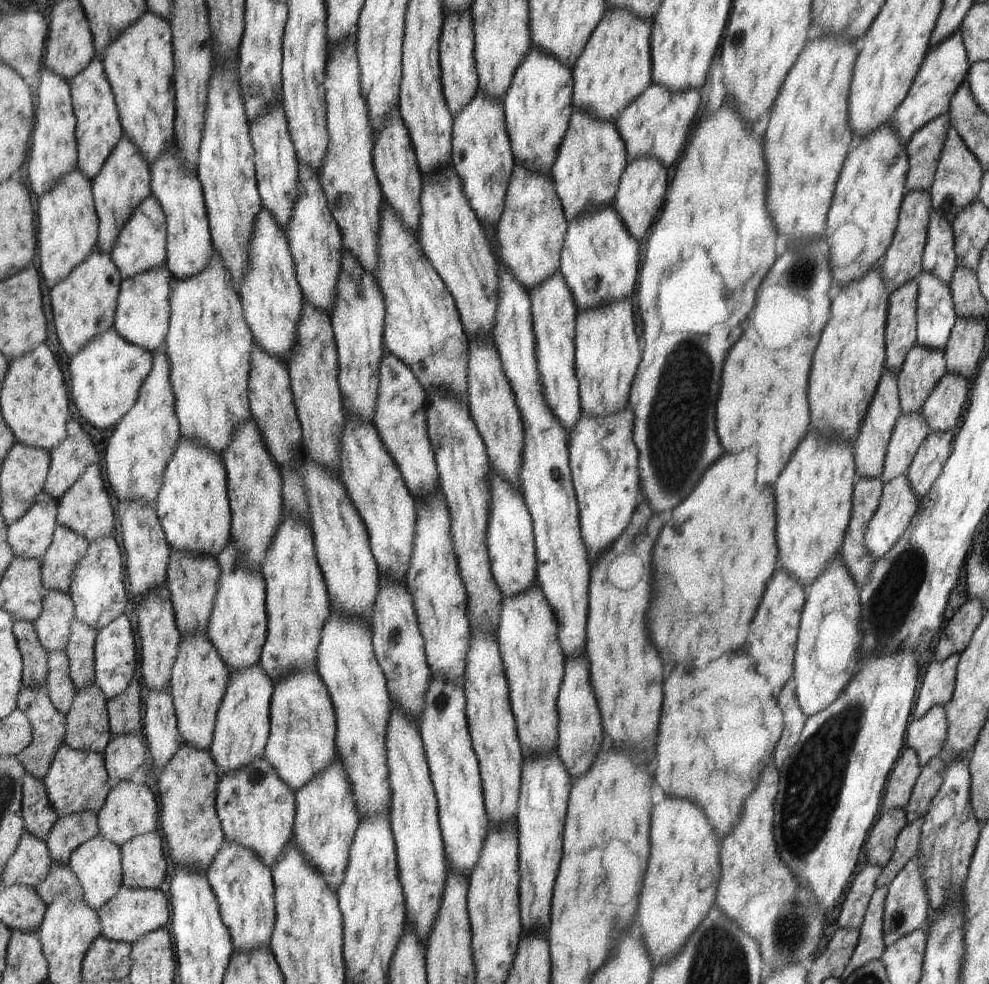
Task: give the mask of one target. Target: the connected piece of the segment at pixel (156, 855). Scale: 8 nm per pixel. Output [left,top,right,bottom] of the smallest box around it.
[122,833,170,888]

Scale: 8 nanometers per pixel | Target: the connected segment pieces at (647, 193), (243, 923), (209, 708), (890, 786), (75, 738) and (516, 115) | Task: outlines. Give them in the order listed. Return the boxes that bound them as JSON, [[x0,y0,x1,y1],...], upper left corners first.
[[614,157,670,242],[206,840,276,953],[169,632,230,751],[880,746,919,812],[65,684,113,754],[503,46,574,175]]

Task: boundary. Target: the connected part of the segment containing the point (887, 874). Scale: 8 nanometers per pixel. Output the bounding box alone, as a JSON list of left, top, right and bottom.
[875,818,922,889]

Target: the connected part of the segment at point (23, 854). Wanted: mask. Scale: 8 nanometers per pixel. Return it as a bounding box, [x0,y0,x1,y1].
[1,832,54,890]

